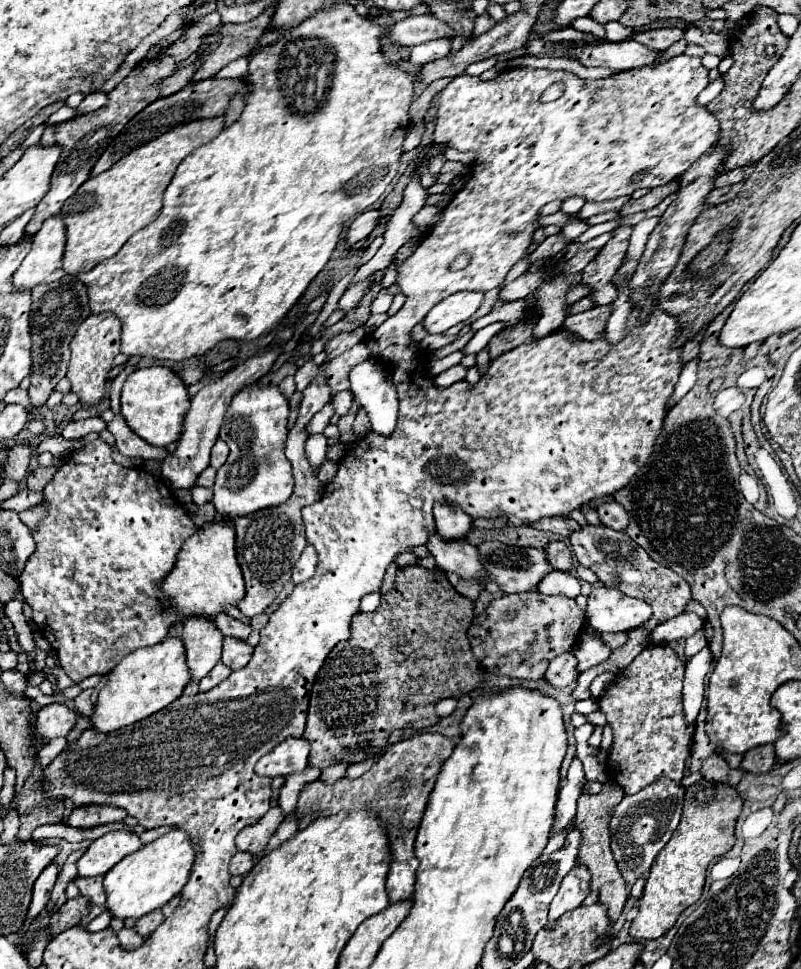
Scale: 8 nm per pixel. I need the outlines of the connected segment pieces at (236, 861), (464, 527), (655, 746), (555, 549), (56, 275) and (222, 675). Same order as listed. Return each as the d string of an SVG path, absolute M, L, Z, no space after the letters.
M236 853L230 861L230 875L246 875L254 867L254 855L250 853Z
M436 503L434 517L436 517L438 533L446 539L462 539L472 527L472 517L468 517L468 513L464 513L464 509L456 505Z
M648 645L642 653L616 675L614 683L600 695L598 707L606 715L608 725L614 731L614 743L610 747L608 765L614 773L614 781L624 789L624 793L636 793L656 779L670 777L680 781L686 771L686 761L692 753L692 731L682 709L682 681L684 681L686 659L680 659L668 645Z
M552 541L546 545L544 549L546 557L548 557L548 563L556 569L556 571L568 571L570 565L572 565L572 553L570 553L570 547L562 541Z
M62 213L48 217L40 231L32 237L32 249L14 273L14 285L20 289L32 289L38 283L58 281L62 273L62 249L66 233Z
M216 663L214 665L214 669L200 681L200 691L206 691L206 689L212 689L212 687L216 687L218 683L222 683L228 675L230 675L232 671L226 667L226 665L222 665L222 663Z

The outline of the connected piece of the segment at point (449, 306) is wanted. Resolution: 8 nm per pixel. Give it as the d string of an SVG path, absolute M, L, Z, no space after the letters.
M460 291L448 295L438 305L434 305L434 309L426 313L426 317L422 319L424 329L428 333L444 333L452 325L468 321L474 315L474 311L480 307L482 297L484 293L476 291Z

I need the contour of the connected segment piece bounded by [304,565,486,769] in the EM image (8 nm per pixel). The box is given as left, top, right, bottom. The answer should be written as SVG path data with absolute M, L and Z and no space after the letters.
M408 565L408 567L402 567L398 569L398 575L396 575L396 585L394 589L382 597L380 605L376 611L372 613L356 613L354 615L354 621L352 621L352 635L348 641L344 643L338 643L330 655L326 657L318 677L316 677L316 685L312 689L312 697L310 697L310 709L308 709L308 723L306 723L306 731L304 731L304 739L310 741L312 745L312 751L310 751L310 765L312 767L318 767L318 769L324 769L324 767L330 767L330 765L336 765L336 763L346 763L346 765L352 765L352 763L360 763L360 761L366 761L366 759L374 759L374 757L382 757L378 753L382 753L386 749L386 743L388 743L388 737L392 735L392 731L396 729L414 729L414 731L420 731L420 729L428 729L432 725L436 725L440 721L440 715L436 713L434 705L442 699L448 699L448 697L456 697L460 699L462 695L468 695L470 691L474 691L476 687L480 687L486 679L484 679L484 671L480 669L480 663L478 659L472 655L472 649L468 645L468 637L466 637L466 631L474 619L474 601L462 597L452 585L450 581L446 579L446 573L442 569L424 569L420 565Z

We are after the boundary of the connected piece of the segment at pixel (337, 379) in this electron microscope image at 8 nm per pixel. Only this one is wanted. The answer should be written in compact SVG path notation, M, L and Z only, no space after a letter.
M358 343L352 349L344 351L338 357L332 359L326 365L326 375L328 375L328 385L332 389L332 393L350 389L350 381L348 381L348 373L352 371L352 367L356 367L358 363L366 361L370 357L370 347L366 347L366 343Z

